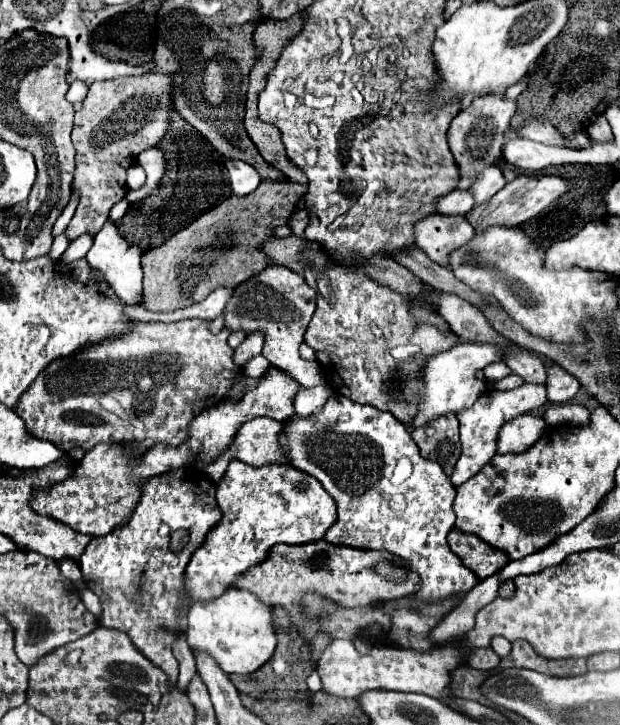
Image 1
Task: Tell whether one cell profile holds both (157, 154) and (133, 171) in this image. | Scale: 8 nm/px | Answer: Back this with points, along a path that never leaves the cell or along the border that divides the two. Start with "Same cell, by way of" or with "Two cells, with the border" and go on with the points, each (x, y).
Two cells, with the border (129, 191), (140, 191), (143, 188), (143, 185), (146, 183), (146, 171), (143, 169), (143, 167), (141, 167), (141, 165), (139, 165), (136, 162)

